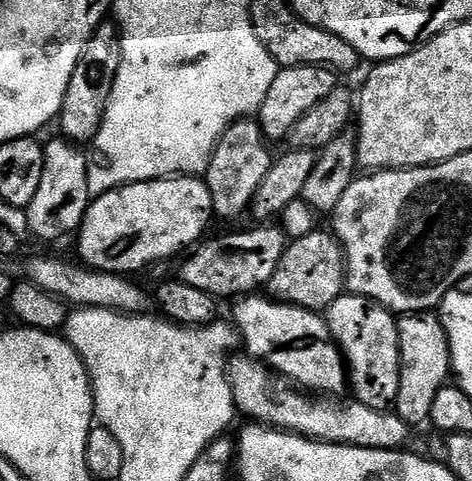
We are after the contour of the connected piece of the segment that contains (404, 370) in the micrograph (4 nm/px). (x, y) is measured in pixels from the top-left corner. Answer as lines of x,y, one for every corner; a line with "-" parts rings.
434,312
408,314
398,318
398,339
400,340
400,396
396,413
411,428
429,423
436,392
447,385
452,374
450,345
444,332
441,317

